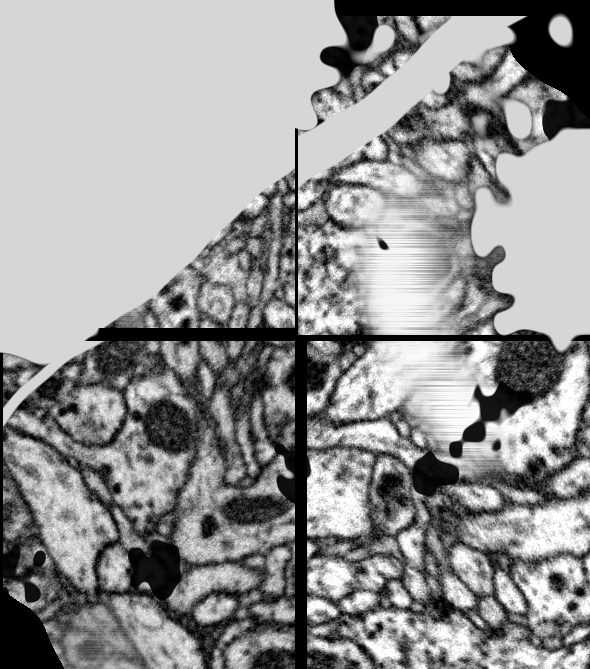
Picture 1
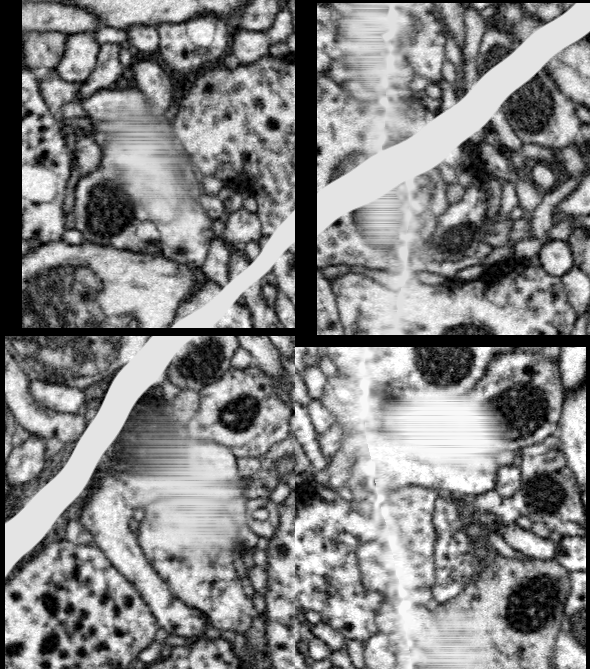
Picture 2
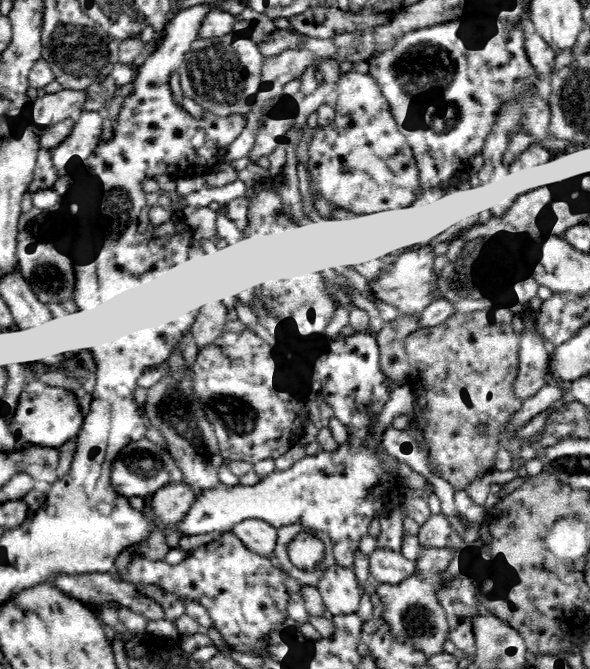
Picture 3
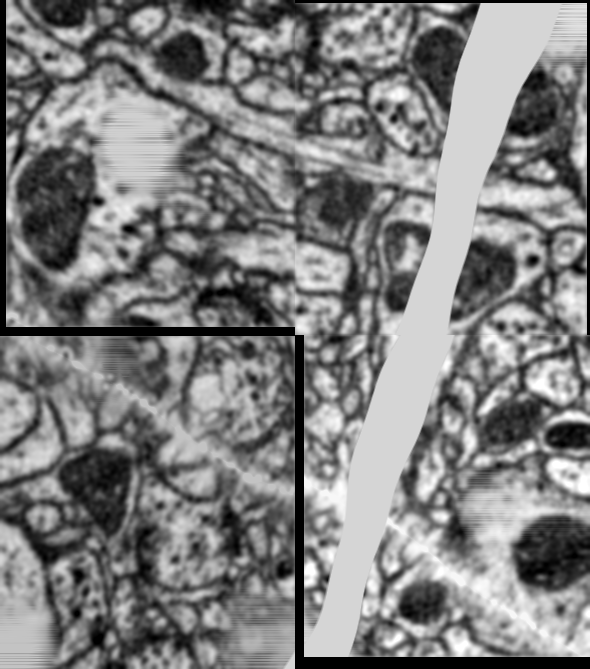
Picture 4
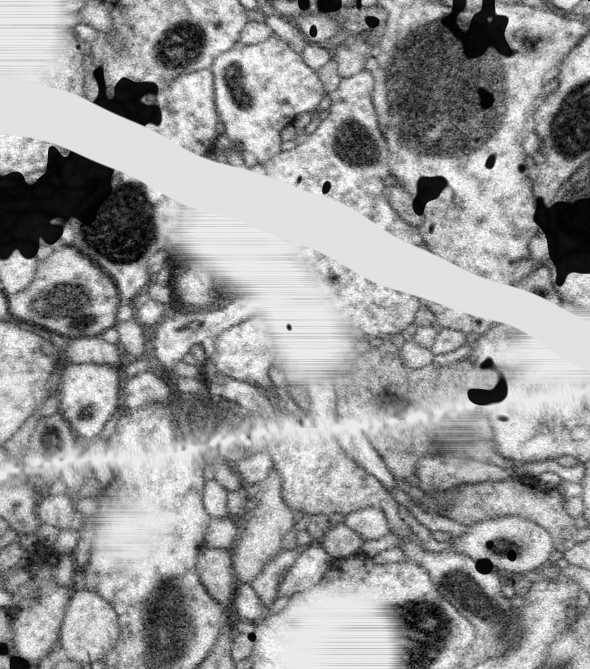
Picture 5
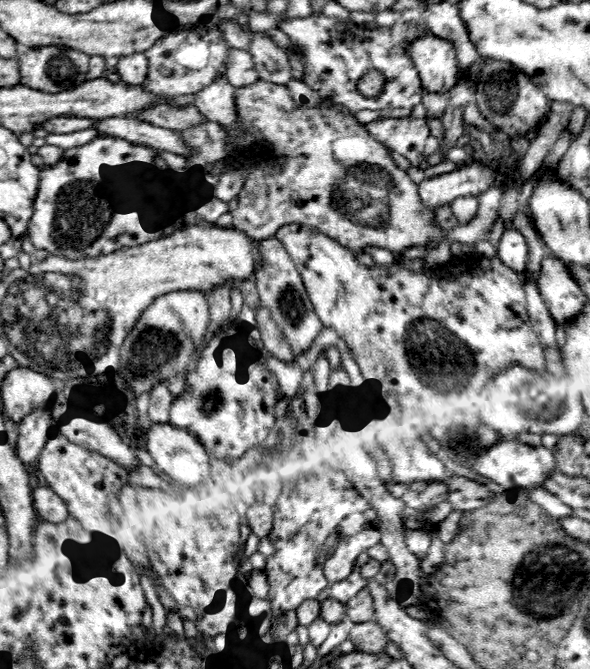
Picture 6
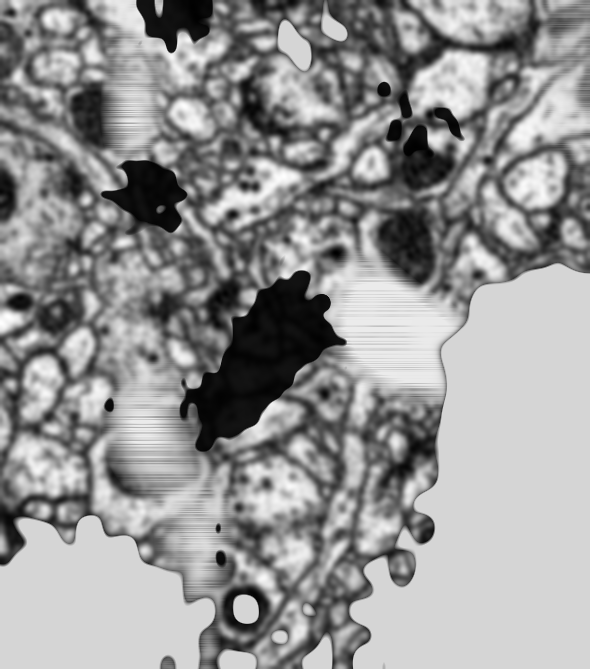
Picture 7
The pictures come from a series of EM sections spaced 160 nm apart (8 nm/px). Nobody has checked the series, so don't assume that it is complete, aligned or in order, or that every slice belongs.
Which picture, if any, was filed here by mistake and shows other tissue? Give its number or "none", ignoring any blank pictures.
5

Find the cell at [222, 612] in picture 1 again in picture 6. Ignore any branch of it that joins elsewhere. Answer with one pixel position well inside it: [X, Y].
[437, 191]

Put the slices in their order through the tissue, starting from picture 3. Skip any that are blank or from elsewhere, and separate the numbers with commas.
3, 7, 4, 1, 6, 2

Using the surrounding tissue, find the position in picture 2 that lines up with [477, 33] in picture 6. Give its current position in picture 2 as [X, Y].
[482, 19]

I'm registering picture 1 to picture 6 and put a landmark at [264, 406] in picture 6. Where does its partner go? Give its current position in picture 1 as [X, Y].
[304, 292]

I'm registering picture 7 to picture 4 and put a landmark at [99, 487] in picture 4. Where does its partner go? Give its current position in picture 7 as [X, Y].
[440, 133]

